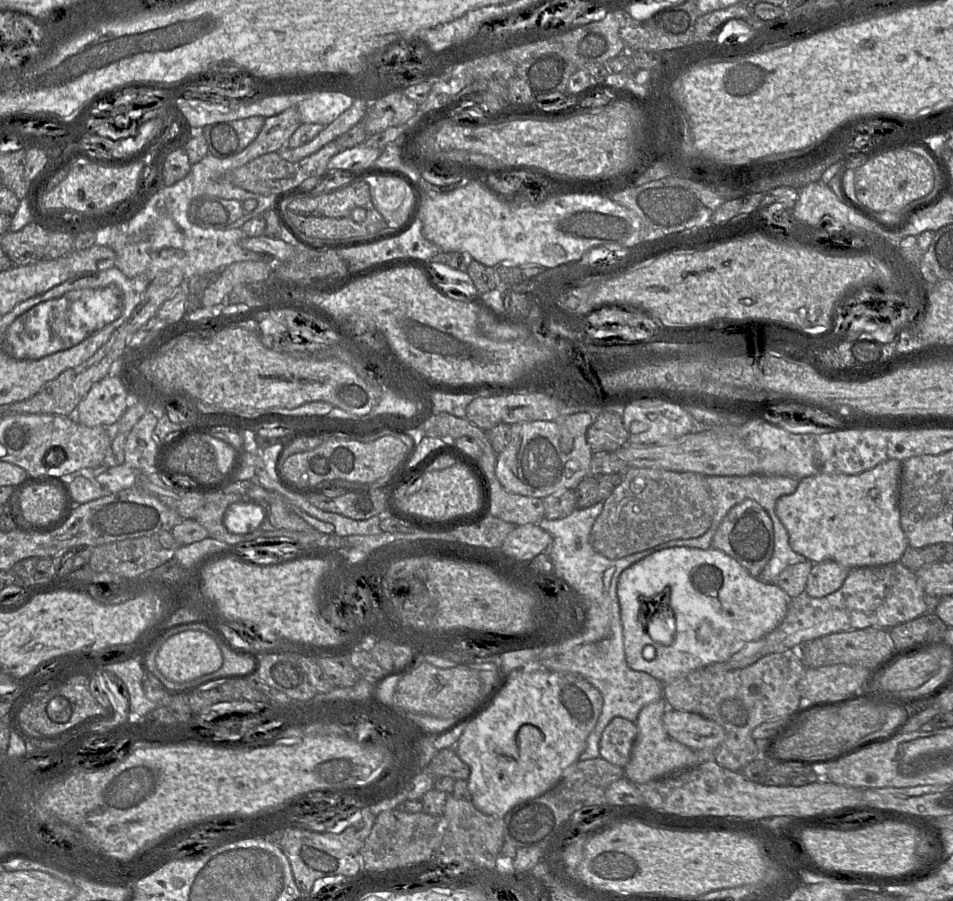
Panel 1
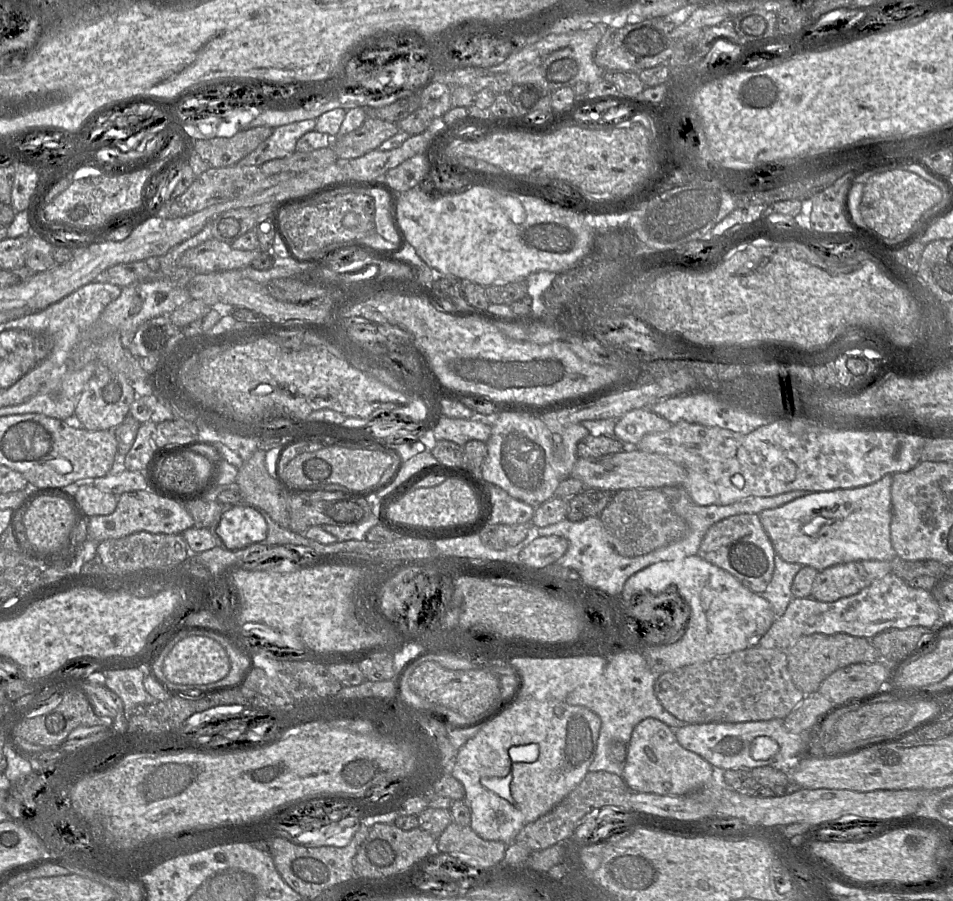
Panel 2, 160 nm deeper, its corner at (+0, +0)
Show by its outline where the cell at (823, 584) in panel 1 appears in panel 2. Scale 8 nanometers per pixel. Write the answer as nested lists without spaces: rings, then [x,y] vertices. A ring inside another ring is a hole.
[[[859,560],[837,564],[818,572],[811,597],[820,602],[834,602],[857,594],[890,572],[890,561]]]

